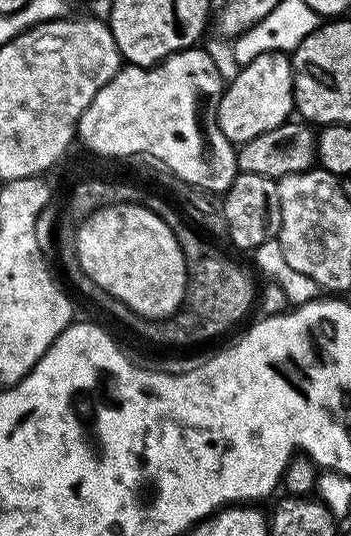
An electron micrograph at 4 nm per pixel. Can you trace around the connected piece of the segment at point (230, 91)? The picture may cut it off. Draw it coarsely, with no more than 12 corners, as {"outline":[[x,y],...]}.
{"outline":[[285,52],[256,55],[216,102],[222,134],[240,147],[291,120]]}

